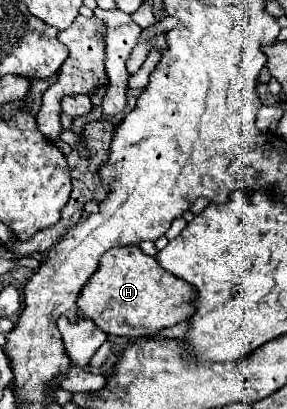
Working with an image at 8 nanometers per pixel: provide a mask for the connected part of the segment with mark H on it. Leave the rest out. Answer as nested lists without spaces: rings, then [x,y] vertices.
[[[122,246],[112,248],[102,256],[100,268],[78,298],[78,314],[94,320],[106,334],[126,338],[156,336],[160,330],[192,318],[196,312],[196,306],[192,304],[196,296],[196,288],[174,274],[168,274],[154,256],[144,254],[138,246]]]

